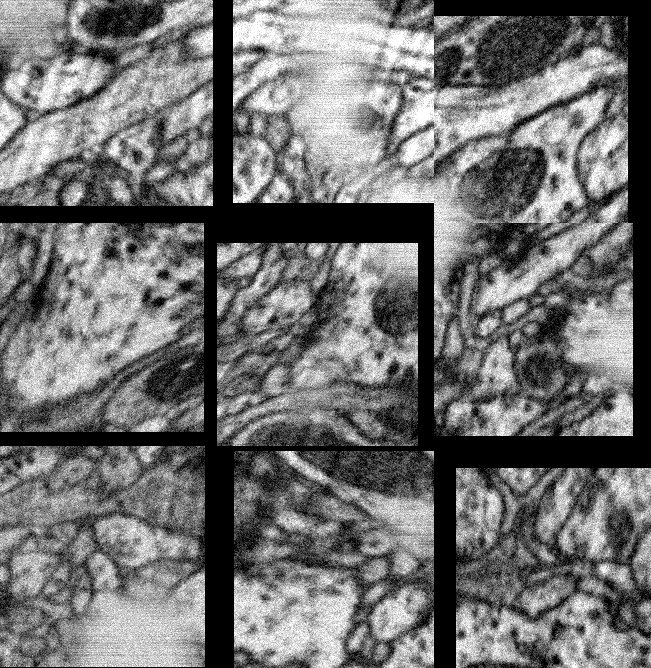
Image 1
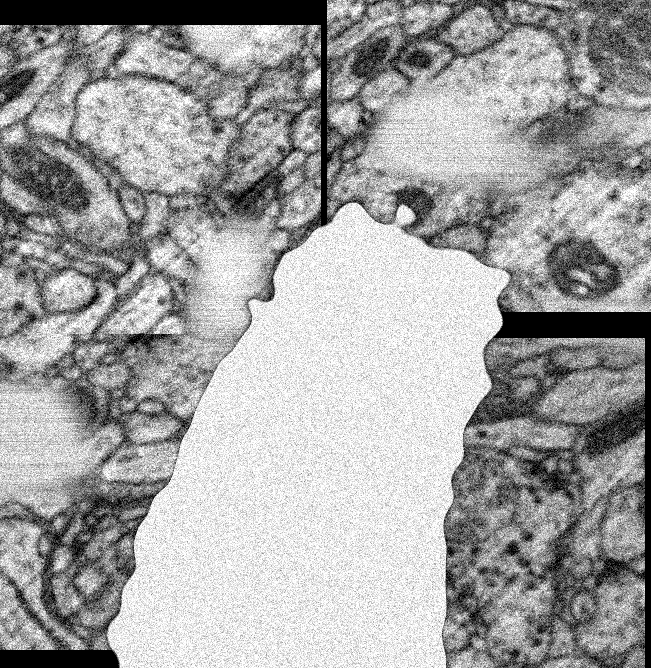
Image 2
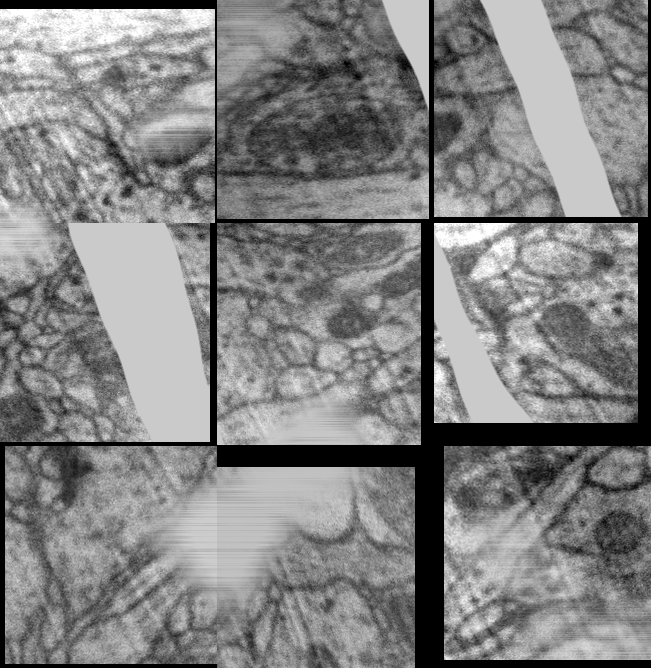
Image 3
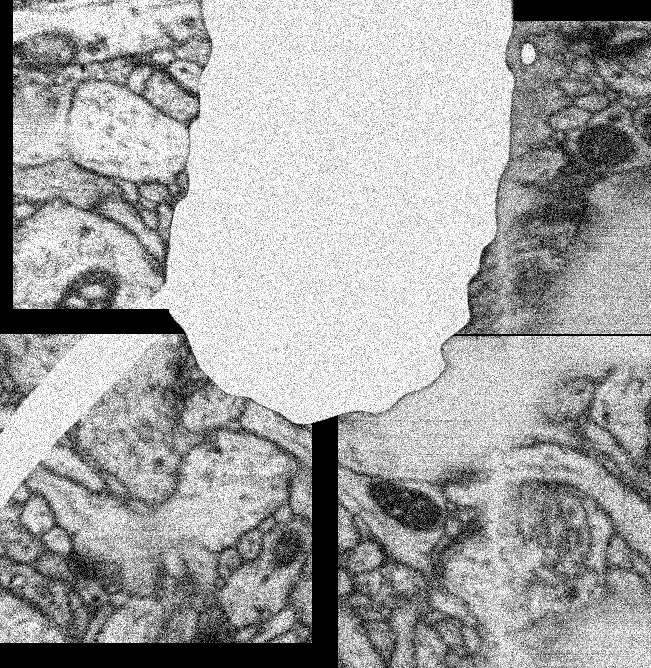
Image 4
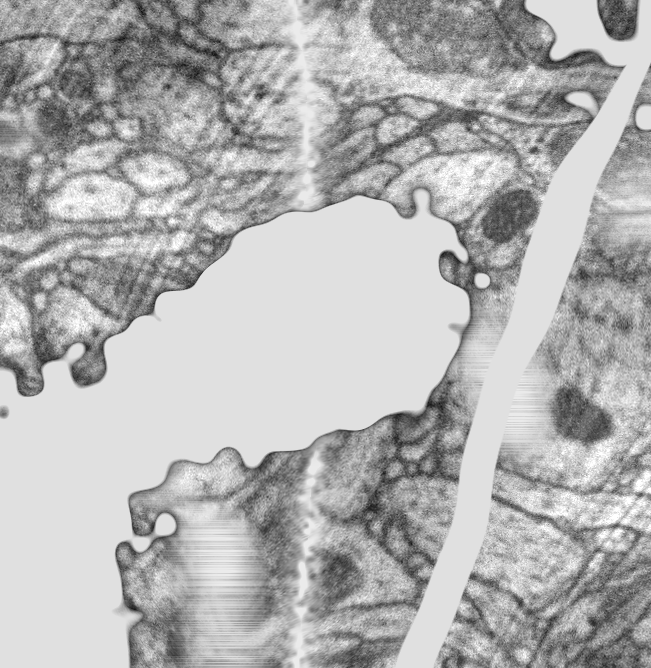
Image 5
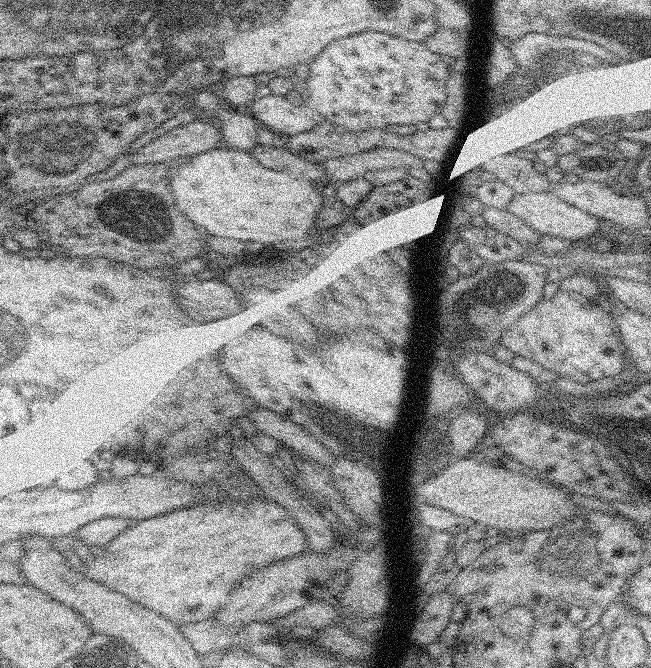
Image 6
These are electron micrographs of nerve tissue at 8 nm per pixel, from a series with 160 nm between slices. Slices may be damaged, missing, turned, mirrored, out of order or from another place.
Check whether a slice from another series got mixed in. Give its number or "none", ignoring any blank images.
1

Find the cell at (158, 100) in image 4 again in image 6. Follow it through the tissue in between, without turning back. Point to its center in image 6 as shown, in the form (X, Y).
(198, 137)

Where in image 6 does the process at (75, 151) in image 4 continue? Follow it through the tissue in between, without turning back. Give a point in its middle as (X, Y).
(225, 191)

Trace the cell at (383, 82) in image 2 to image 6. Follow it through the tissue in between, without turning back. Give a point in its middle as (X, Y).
(281, 160)

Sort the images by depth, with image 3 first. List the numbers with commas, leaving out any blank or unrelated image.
3, 4, 2, 5, 6

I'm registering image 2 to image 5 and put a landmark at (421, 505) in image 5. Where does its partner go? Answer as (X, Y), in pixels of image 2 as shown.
(128, 120)

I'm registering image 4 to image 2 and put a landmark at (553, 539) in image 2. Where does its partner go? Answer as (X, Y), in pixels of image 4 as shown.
(466, 595)

